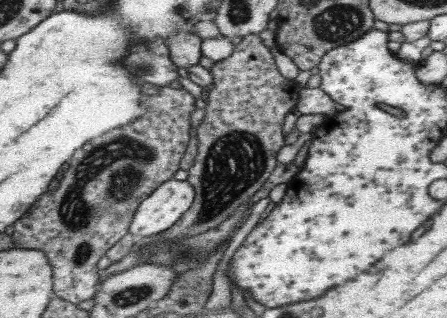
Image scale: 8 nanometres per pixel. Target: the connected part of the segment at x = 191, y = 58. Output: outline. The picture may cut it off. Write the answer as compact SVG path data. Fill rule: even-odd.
M179 32L176 37L166 39L169 47L170 60L177 67L187 68L199 64L201 59L201 45L203 40L192 32Z

